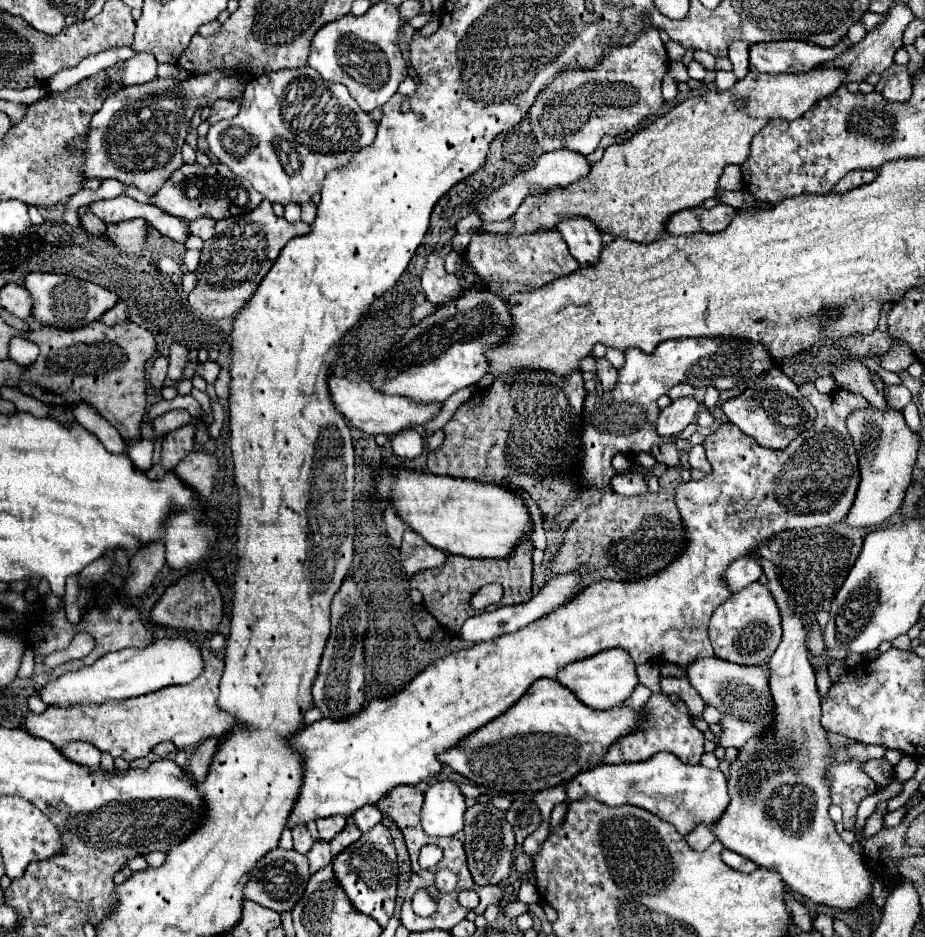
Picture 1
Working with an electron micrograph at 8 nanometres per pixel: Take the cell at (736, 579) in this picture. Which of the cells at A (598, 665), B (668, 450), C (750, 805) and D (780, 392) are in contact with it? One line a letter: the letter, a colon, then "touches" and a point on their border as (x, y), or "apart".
A: apart
B: apart
C: touches (760, 565)
D: apart

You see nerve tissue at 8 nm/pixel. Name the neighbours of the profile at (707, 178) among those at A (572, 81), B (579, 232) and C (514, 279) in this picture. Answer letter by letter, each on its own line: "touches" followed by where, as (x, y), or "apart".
A: touches (637, 129)
B: touches (583, 218)
C: touches (529, 233)

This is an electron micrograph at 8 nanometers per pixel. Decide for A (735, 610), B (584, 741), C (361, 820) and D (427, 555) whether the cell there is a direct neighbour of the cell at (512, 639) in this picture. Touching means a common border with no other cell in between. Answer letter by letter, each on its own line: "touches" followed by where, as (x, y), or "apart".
A: touches (708, 625)
B: touches (492, 718)
C: touches (363, 806)
D: apart

